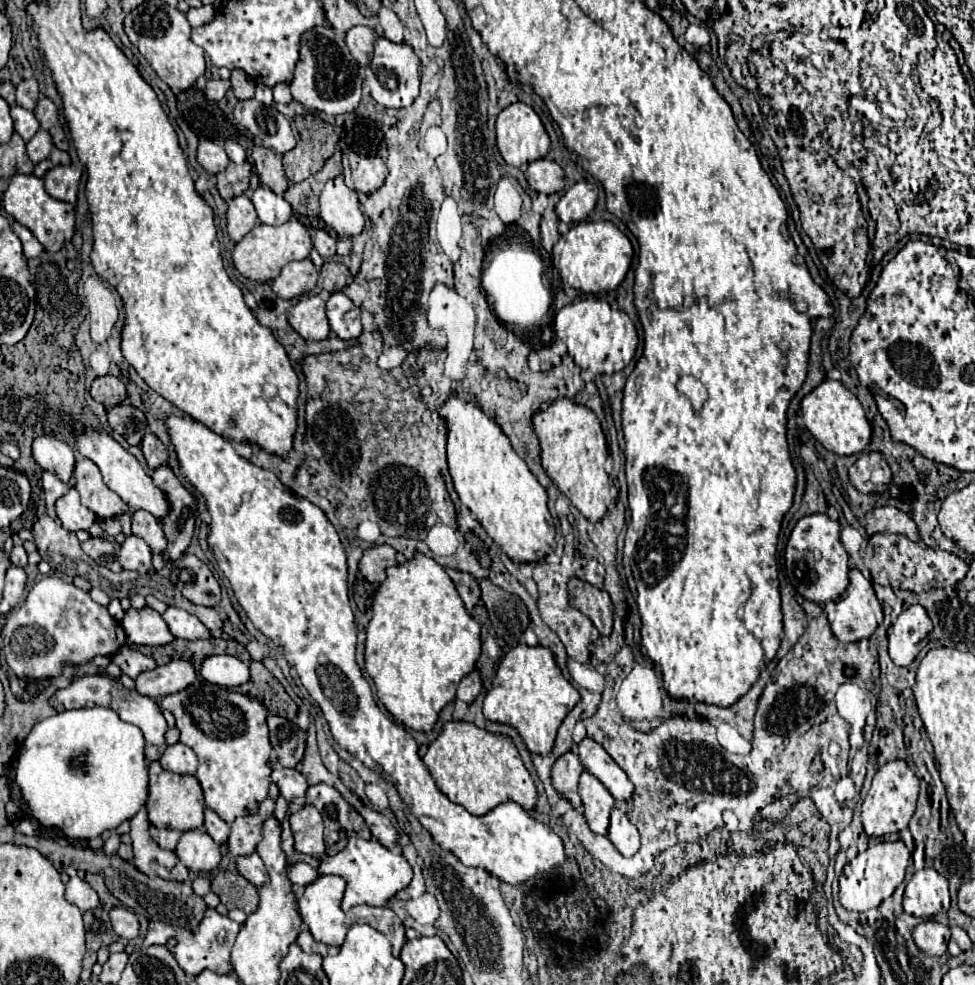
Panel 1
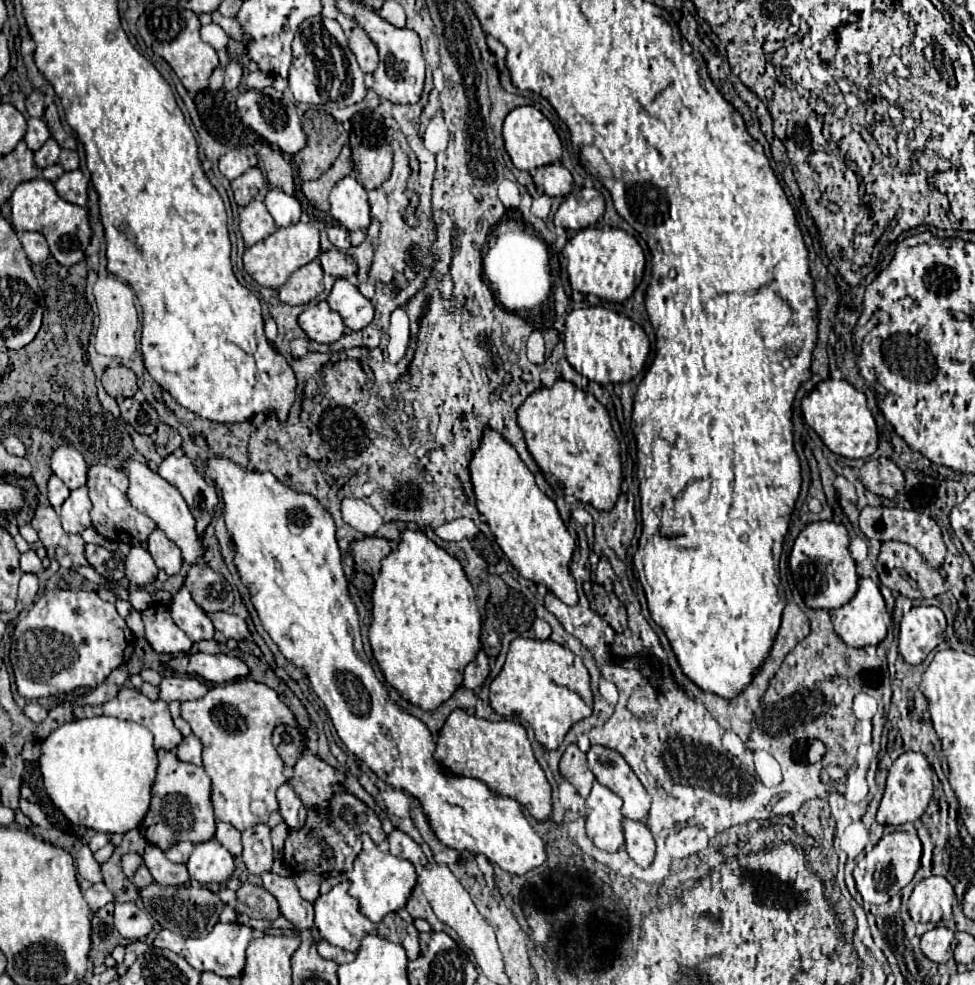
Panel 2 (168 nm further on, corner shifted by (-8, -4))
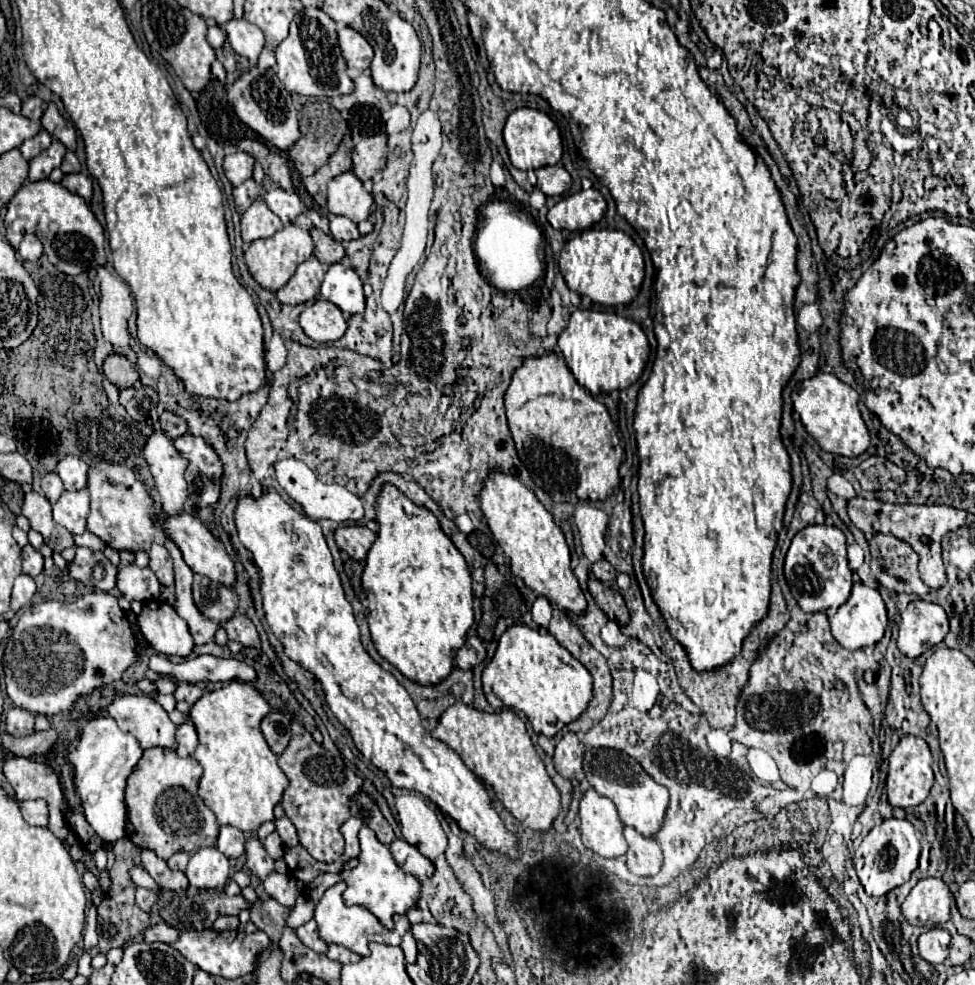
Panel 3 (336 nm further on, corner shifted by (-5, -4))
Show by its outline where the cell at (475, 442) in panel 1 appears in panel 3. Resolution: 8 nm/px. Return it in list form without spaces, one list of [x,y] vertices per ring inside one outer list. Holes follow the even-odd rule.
[[[491,470],[481,490],[481,510],[493,538],[511,560],[511,572],[559,610],[581,614],[587,600],[569,566],[569,546],[551,512],[537,500],[537,496],[517,476],[505,474],[503,470]]]

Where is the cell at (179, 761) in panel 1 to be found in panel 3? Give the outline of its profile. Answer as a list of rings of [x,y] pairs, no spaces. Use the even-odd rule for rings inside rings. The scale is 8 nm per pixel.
[[[185,722],[185,724],[177,726],[177,744],[179,744],[177,754],[181,758],[187,758],[187,756],[191,756],[195,752],[195,748],[197,748],[197,732],[195,732],[191,722]]]

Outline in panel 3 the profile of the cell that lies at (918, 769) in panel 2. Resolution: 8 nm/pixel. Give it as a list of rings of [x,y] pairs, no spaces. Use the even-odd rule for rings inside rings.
[[[917,736],[901,738],[897,748],[889,756],[889,774],[887,774],[887,786],[885,786],[889,804],[895,808],[913,808],[923,804],[935,782],[931,764],[933,764],[933,758],[923,738],[917,738]]]

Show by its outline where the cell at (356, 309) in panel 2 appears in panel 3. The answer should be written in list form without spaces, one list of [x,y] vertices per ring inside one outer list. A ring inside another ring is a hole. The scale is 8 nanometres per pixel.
[[[343,264],[329,266],[321,284],[321,296],[341,308],[347,318],[365,312],[363,284],[357,272],[353,268],[345,268]]]

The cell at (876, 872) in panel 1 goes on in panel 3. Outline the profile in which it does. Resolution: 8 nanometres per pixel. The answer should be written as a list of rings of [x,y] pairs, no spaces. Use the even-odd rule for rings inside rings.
[[[897,818],[883,820],[865,836],[865,840],[861,842],[861,846],[853,856],[853,864],[867,896],[883,896],[889,890],[909,880],[911,872],[919,864],[919,852],[921,852],[919,842],[921,842],[919,830],[911,822],[897,820]]]

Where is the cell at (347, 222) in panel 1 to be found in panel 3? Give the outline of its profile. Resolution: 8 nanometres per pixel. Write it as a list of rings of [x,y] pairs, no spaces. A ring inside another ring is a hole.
[[[345,172],[333,178],[327,186],[327,208],[337,216],[347,216],[359,224],[371,214],[373,196],[363,188],[361,180],[353,172]]]

